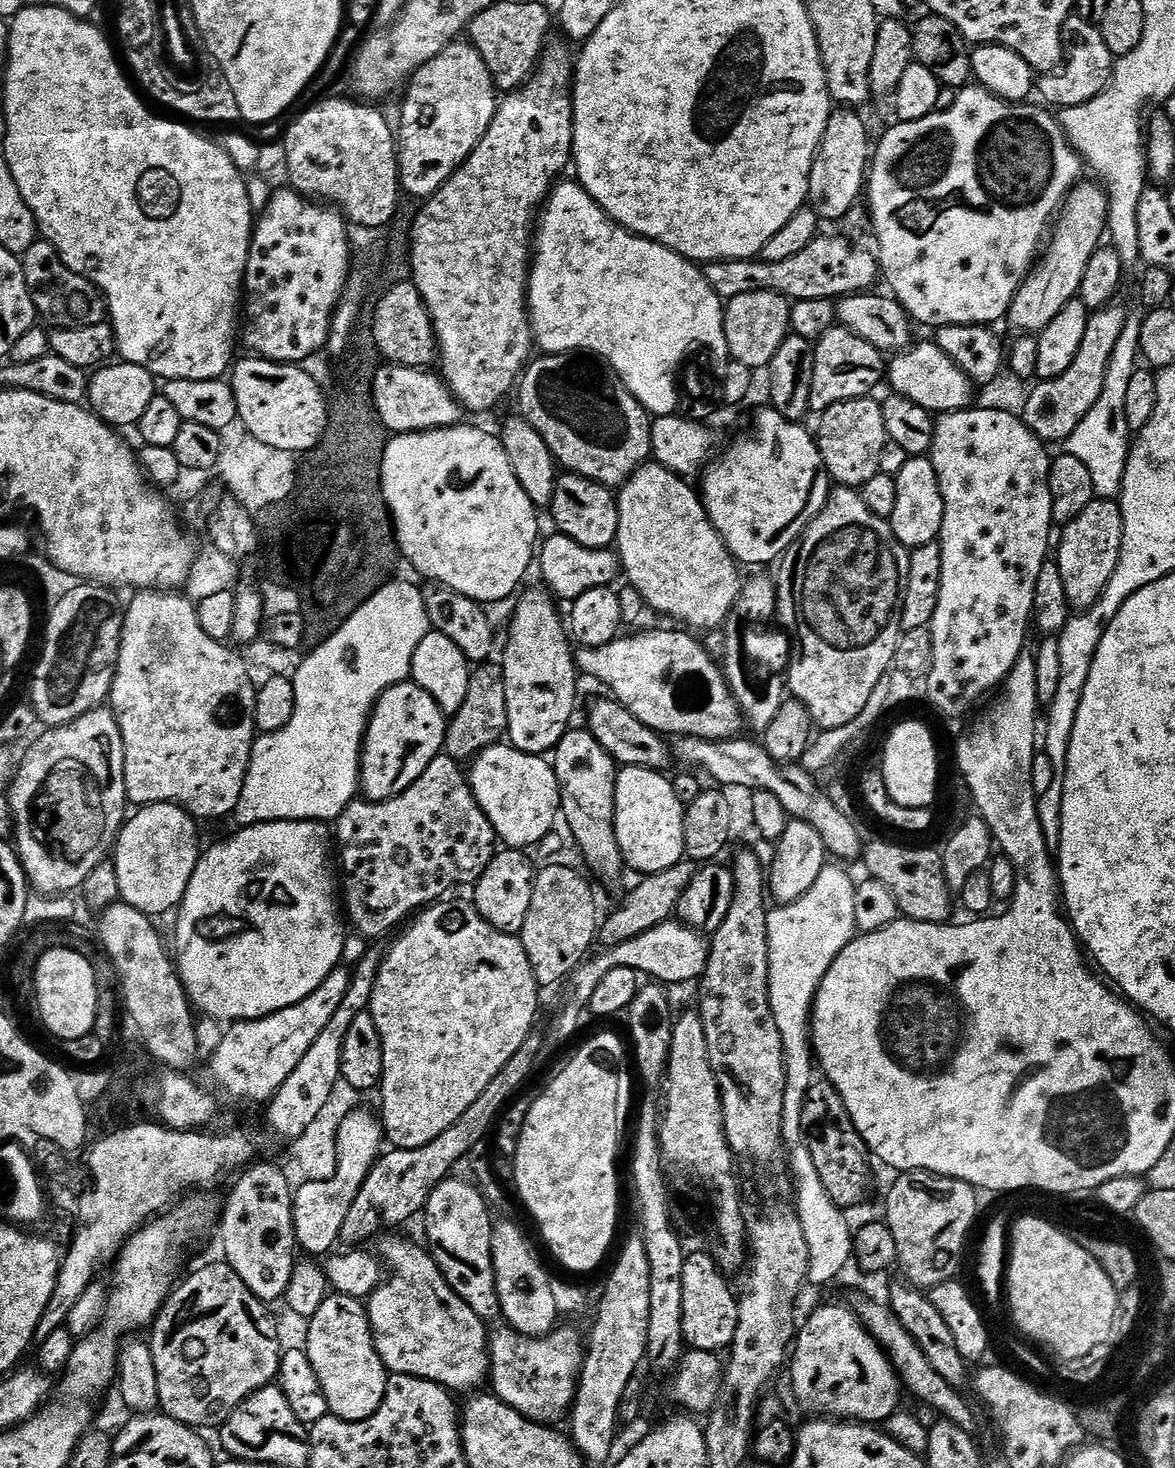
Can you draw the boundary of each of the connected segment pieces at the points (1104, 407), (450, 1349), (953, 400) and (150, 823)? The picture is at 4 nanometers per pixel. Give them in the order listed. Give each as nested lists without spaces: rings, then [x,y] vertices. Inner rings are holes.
[[[1109,359],[1102,394],[1066,439],[1067,454],[1078,458],[1078,462],[1082,462],[1086,470],[1090,470],[1093,493],[1100,498],[1119,497],[1130,451],[1130,439],[1128,440],[1130,429],[1126,418],[1126,386],[1130,384],[1134,364],[1128,360],[1116,359]]]
[[[384,1236],[378,1256],[392,1273],[367,1297],[366,1307],[372,1337],[385,1365],[425,1376],[452,1390],[485,1379],[490,1368],[485,1321],[456,1296],[431,1251],[404,1236]]]
[[[931,339],[915,344],[891,353],[891,391],[902,398],[910,398],[910,402],[918,402],[918,406],[933,414],[943,414],[971,405],[974,391],[971,378]]]
[[[146,804],[136,813],[129,815],[120,829],[114,851],[114,863],[117,872],[117,890],[119,899],[125,904],[134,906],[140,912],[145,912],[150,918],[157,918],[163,912],[168,912],[177,907],[184,899],[186,886],[194,874],[196,864],[202,855],[200,836],[196,833],[197,821],[178,804]]]

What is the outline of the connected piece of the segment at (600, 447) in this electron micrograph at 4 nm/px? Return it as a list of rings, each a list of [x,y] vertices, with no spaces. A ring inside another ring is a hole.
[[[579,351],[567,354],[544,354],[539,358],[541,360],[533,359],[531,363],[523,369],[522,375],[519,377],[519,415],[528,420],[530,426],[534,426],[534,430],[538,430],[538,434],[542,434],[542,442],[546,442],[546,446],[552,451],[552,457],[556,459],[556,463],[561,469],[575,472],[577,476],[585,476],[591,480],[597,480],[597,482],[605,486],[619,486],[623,484],[629,473],[645,463],[645,461],[647,461],[652,455],[652,420],[650,419],[650,414],[640,403],[638,403],[634,398],[634,394],[630,394],[630,390],[626,390],[626,386],[620,379],[618,379],[615,372],[605,367],[599,359],[589,358],[587,355],[581,354]]]

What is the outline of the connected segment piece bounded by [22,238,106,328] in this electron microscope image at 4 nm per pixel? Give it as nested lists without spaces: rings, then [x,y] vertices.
[[[37,238],[34,246],[30,246],[30,250],[24,252],[22,263],[32,301],[41,317],[49,316],[54,320],[52,322],[59,322],[61,325],[73,328],[105,323],[106,305],[100,289],[89,282],[85,276],[80,276],[64,265],[49,240]]]

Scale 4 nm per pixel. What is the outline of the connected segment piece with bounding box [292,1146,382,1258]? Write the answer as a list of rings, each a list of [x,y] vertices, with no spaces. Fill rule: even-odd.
[[[382,1146],[374,1150],[355,1150],[354,1153],[339,1157],[337,1174],[330,1181],[307,1182],[303,1187],[293,1191],[292,1217],[295,1222],[297,1243],[309,1251],[309,1255],[321,1258],[330,1251],[342,1234],[351,1206],[365,1184],[367,1176],[381,1155]]]

